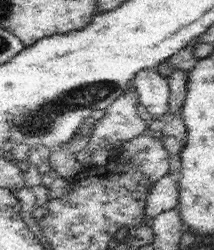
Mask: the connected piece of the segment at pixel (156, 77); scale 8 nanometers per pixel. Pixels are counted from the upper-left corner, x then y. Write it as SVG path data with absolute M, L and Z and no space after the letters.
M157 68L141 70L133 78L132 84L138 93L139 104L146 107L154 119L169 112L170 86Z

